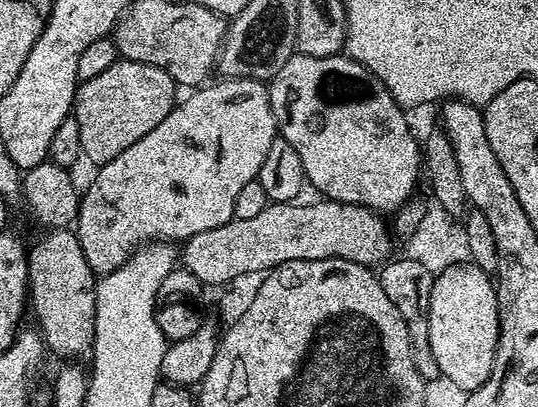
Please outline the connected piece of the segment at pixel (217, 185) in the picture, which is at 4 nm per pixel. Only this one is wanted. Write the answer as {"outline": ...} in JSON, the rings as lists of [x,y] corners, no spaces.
{"outline":[[[228,77],[218,79],[215,85],[211,83],[203,84],[195,88],[191,97],[186,97],[175,104],[174,109],[165,119],[144,139],[136,139],[132,147],[120,151],[116,159],[112,159],[106,165],[97,166],[94,178],[90,181],[90,186],[84,189],[78,202],[78,220],[76,222],[76,232],[78,242],[84,251],[84,259],[92,267],[96,275],[111,273],[116,271],[128,258],[132,256],[137,249],[141,249],[147,243],[184,243],[192,235],[200,235],[200,231],[212,231],[212,227],[220,227],[224,223],[234,220],[234,208],[236,207],[236,198],[240,195],[240,190],[248,183],[252,183],[260,171],[260,163],[264,163],[264,155],[268,155],[268,147],[272,147],[274,138],[278,133],[278,124],[274,121],[272,107],[270,106],[270,90],[263,82],[255,81],[252,77]]]}

